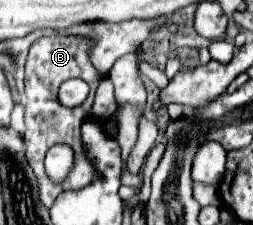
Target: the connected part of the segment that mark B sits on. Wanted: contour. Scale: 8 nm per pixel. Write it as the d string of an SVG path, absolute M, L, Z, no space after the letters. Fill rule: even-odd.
M55 35L55 37L37 39L29 49L29 57L27 57L27 65L25 65L25 133L23 133L23 141L27 147L27 163L35 171L35 177L39 183L39 199L41 199L43 207L47 207L47 209L53 207L53 201L57 199L57 195L61 191L65 191L65 189L77 191L77 189L91 185L93 179L97 179L97 171L95 171L93 163L89 161L89 157L85 153L85 145L81 141L81 125L87 121L87 117L91 117L95 91L101 81L101 73L89 61L89 55L93 51L93 43L95 41L89 37L59 37L59 35ZM71 77L83 79L91 91L89 91L89 97L81 105L63 107L57 97L59 85ZM55 143L67 143L75 151L75 165L73 165L67 181L61 185L53 185L43 169L45 153Z

